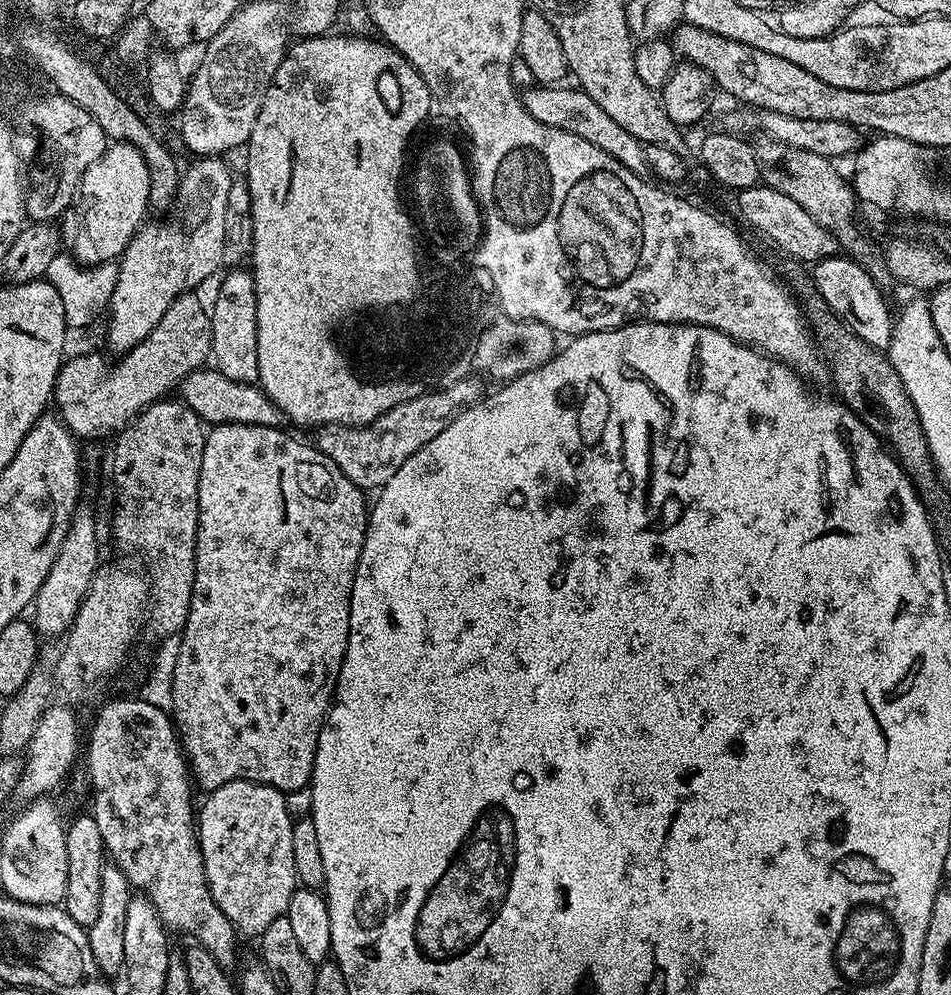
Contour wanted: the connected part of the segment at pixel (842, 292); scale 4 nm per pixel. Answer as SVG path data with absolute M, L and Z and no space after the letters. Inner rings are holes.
M844 254L827 256L825 260L817 260L811 272L812 280L816 283L813 284L814 290L826 302L828 309L835 316L839 316L851 332L858 334L858 338L862 338L862 342L881 350L887 349L891 342L894 316L892 312L891 314L888 313L888 304L884 301L885 293L876 285L874 278L870 278L870 274L866 270L862 270L860 264L855 264L852 259Z

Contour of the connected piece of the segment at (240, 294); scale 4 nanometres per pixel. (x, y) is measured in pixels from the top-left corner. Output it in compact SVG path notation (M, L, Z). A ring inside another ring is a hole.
M236 266L219 277L216 297L210 300L212 318L211 363L226 378L243 384L256 384L258 374L258 298L254 290L254 278L244 266Z

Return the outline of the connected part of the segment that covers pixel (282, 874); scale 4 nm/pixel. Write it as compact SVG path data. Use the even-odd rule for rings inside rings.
M231 780L207 793L204 805L198 808L198 839L204 863L204 880L212 895L212 901L226 914L237 933L244 932L252 938L274 922L274 918L285 915L290 898L298 887L294 870L294 819L286 810L285 793L274 786L266 786L249 780Z

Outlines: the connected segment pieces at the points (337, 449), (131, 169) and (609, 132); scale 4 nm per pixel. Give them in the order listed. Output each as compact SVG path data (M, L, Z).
M469 375L464 380L454 382L445 388L438 388L435 392L427 392L421 396L410 398L394 410L386 410L373 424L358 424L355 426L324 426L314 437L314 443L320 451L325 452L361 490L379 490L384 487L394 474L398 474L398 466L410 458L410 454L418 454L426 442L438 438L458 414L472 408L485 395L483 388L475 375Z
M113 141L80 177L71 202L60 220L61 241L81 265L92 267L96 264L111 263L123 255L134 233L143 223L144 214L147 214L149 209L148 200L149 168L141 152L134 144Z
M533 86L523 89L524 109L534 118L538 118L538 122L546 122L546 126L554 126L570 134L578 134L586 138L586 142L598 146L598 150L606 150L610 158L622 162L631 172L643 173L646 165L644 145L640 143L640 140L634 138L634 134L622 130L622 126L618 126L618 122L614 122L614 118L610 118L610 114L606 114L606 110L602 110L602 106L594 102L594 98L590 98L590 94L586 94L576 86L564 87Z

